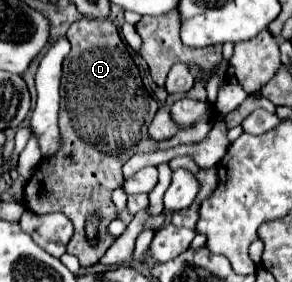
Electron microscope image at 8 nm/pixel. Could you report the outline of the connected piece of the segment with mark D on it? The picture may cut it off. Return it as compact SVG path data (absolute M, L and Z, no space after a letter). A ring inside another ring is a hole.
M81 18L67 30L71 52L63 60L59 128L61 148L41 160L23 190L23 206L35 214L63 212L75 226L75 234L67 244L67 252L77 256L81 266L95 264L113 244L105 228L115 218L111 192L123 182L123 164L139 152L155 152L181 144L181 138L155 142L147 128L159 108L157 100L145 90L139 70L131 60L127 46L119 38L113 20ZM99 210L99 240L95 246L87 242L87 216Z

